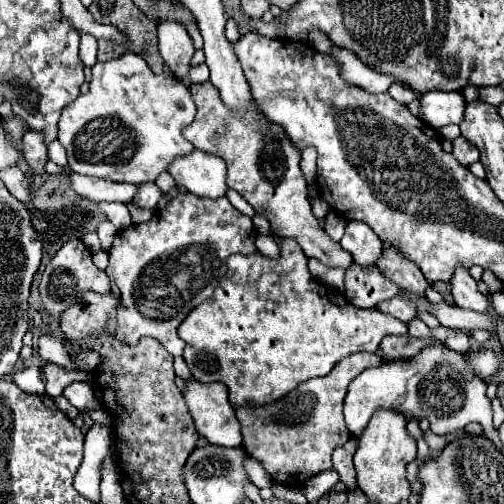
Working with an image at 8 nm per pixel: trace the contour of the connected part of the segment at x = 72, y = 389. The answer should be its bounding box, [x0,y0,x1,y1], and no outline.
[64,382,102,412]

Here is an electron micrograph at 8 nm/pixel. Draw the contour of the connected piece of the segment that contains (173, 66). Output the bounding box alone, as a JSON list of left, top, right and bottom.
[158,22,194,86]

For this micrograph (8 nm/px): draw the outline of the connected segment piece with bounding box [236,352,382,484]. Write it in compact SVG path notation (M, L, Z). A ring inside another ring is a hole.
M358 352L342 358L328 376L312 378L300 384L294 392L274 402L272 406L244 406L236 408L236 418L242 426L244 444L248 456L256 458L274 482L286 484L304 478L304 482L324 470L332 470L332 452L350 440L350 430L346 428L342 416L342 402L348 384L366 368L382 364L380 354Z

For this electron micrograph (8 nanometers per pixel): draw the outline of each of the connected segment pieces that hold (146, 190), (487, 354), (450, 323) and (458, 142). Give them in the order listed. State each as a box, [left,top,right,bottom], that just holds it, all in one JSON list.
[[132,182,162,208],[464,350,500,378],[434,302,498,330],[452,136,478,166]]

